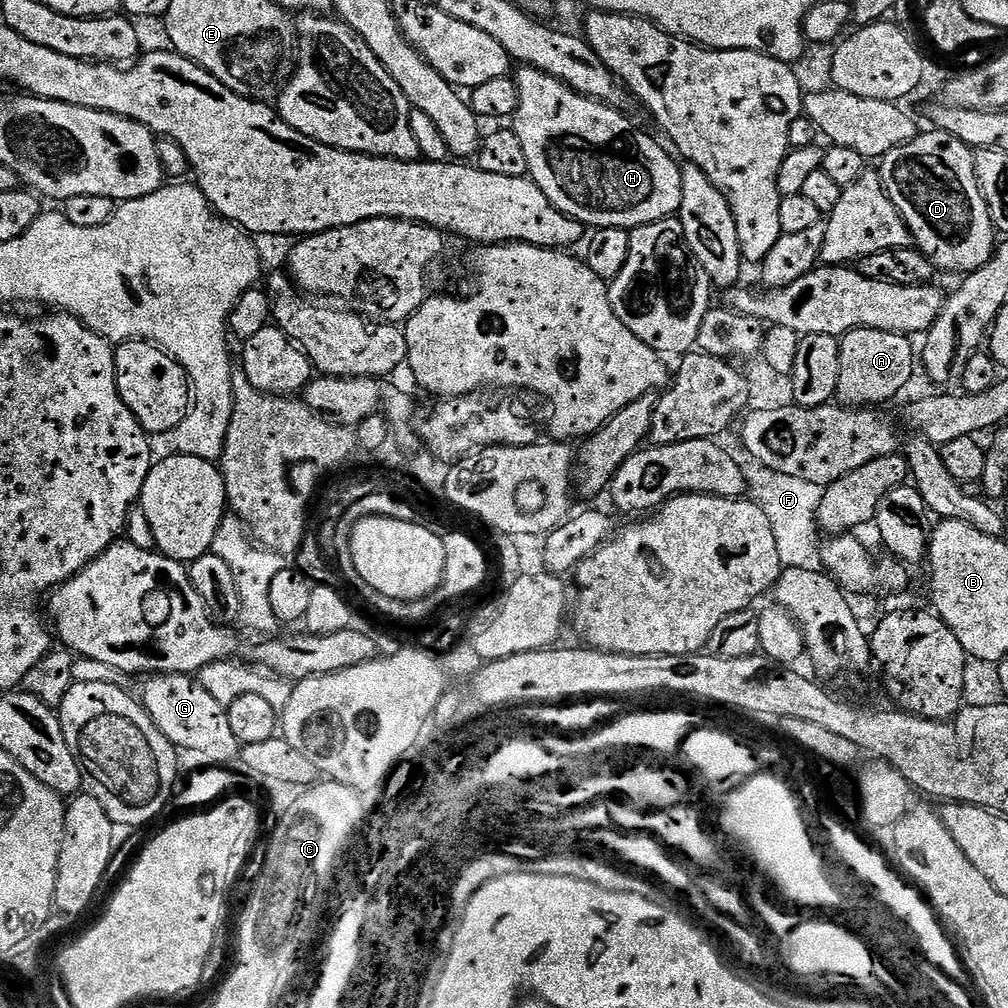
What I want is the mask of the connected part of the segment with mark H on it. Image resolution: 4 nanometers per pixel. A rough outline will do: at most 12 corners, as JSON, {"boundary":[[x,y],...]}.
{"boundary":[[517,67],[528,176],[592,230],[679,213],[681,165],[619,107]]}

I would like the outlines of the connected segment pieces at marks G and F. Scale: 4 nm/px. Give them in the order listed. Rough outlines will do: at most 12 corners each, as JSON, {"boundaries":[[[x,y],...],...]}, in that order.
{"boundaries":[[[152,674],[144,708],[177,750],[228,766],[227,707],[188,674]],[[728,429],[712,436],[766,514],[781,567],[820,572],[825,487],[771,473]]]}

